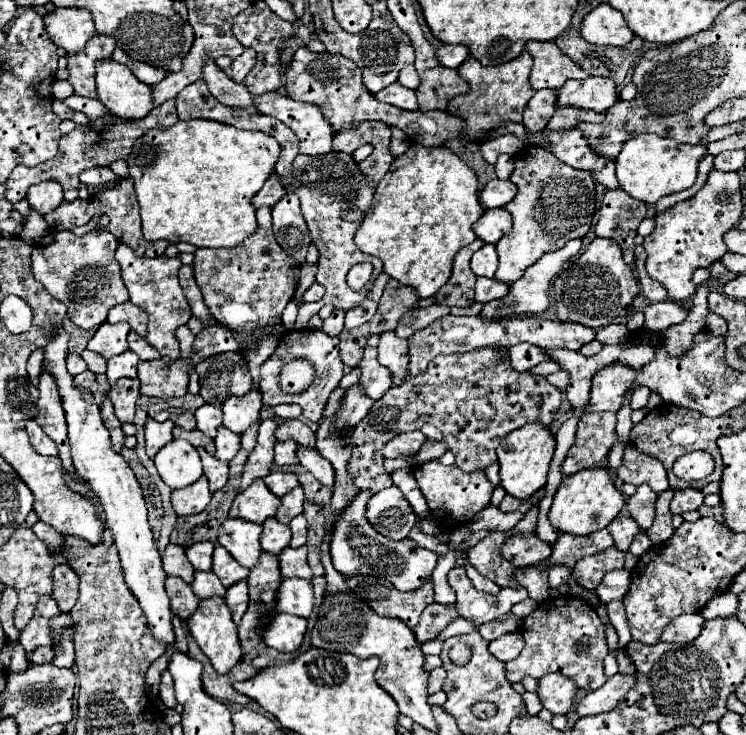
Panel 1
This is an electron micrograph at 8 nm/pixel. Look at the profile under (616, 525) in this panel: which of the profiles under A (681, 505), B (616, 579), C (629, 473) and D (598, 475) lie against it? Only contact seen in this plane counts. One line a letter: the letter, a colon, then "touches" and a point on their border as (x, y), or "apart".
A: apart
B: apart
C: apart
D: touches (612, 520)

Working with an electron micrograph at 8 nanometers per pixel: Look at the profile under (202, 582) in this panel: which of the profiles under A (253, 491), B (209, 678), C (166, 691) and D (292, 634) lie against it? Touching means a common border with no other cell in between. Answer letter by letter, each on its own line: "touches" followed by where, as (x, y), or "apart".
A: apart
B: apart
C: apart
D: apart

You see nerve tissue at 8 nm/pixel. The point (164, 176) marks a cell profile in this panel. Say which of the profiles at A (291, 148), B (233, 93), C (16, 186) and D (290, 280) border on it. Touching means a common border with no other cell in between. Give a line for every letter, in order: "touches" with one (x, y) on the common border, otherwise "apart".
A: touches (242, 129)
B: apart
C: touches (129, 152)
D: touches (237, 244)

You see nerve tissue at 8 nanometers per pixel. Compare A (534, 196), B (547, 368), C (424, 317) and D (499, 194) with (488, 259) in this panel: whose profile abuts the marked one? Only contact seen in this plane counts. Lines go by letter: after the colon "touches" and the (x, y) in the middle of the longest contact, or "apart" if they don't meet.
A: touches (497, 260)
B: apart
C: apart
D: apart

